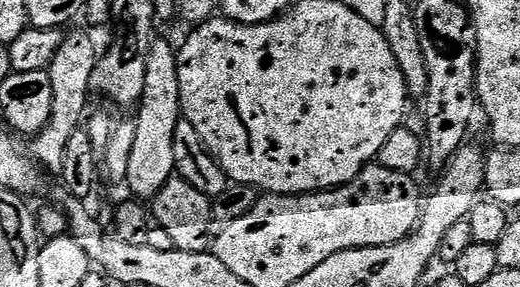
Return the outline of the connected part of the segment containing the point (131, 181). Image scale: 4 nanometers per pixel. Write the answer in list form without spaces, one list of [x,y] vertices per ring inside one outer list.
[[[162,39],[151,47],[147,60],[145,91],[137,106],[139,115],[135,119],[133,152],[130,156],[126,184],[136,198],[153,199],[163,189],[165,183],[174,176],[175,137],[177,123],[182,120],[182,106],[179,103],[179,59],[176,46]]]

